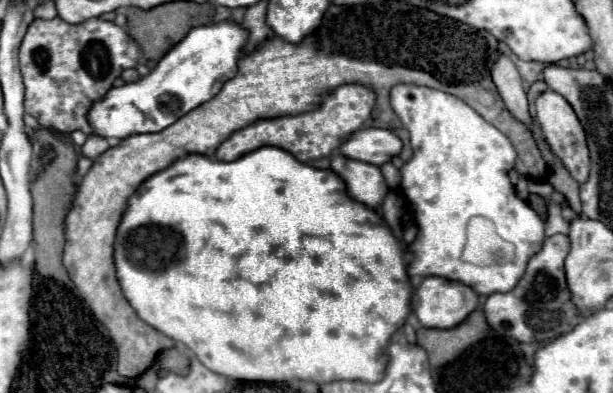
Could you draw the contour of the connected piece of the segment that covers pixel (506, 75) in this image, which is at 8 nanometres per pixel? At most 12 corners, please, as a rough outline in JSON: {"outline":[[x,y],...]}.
{"outline":[[501,54],[491,78],[507,110],[531,124],[527,94],[515,64]]}

